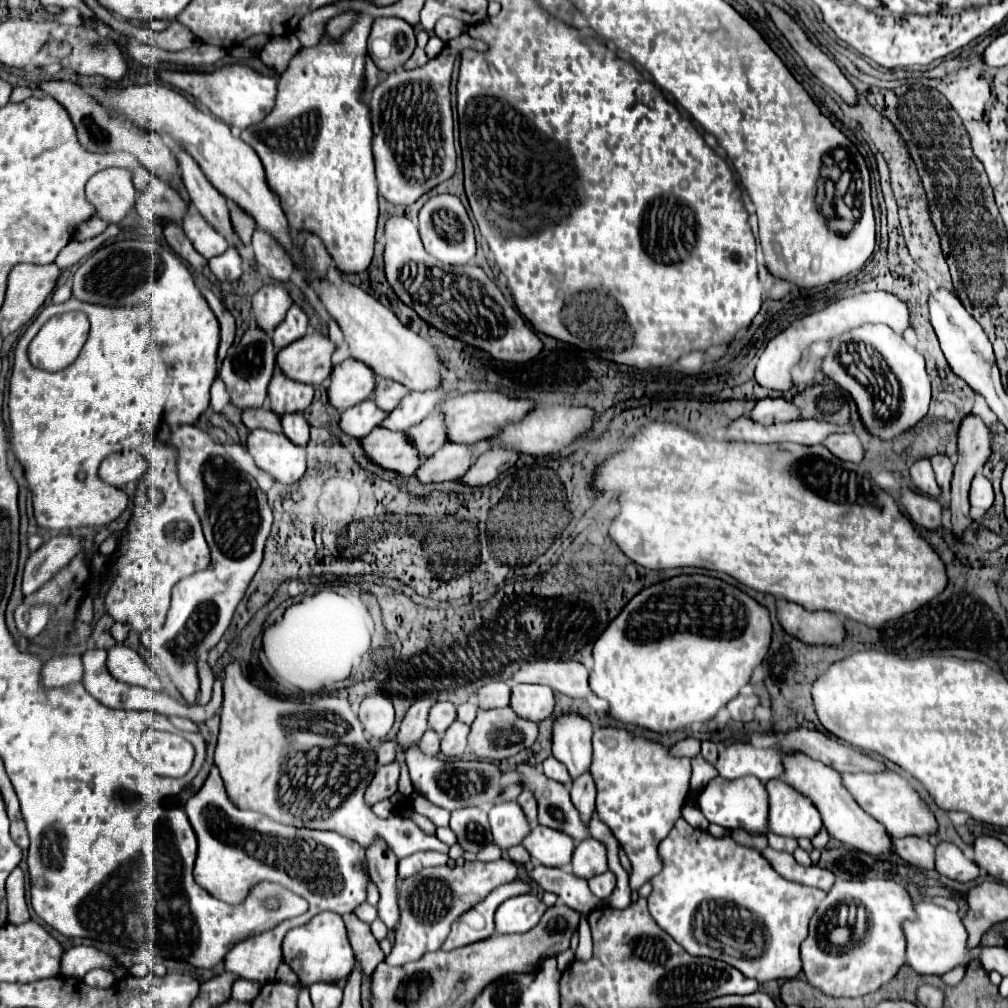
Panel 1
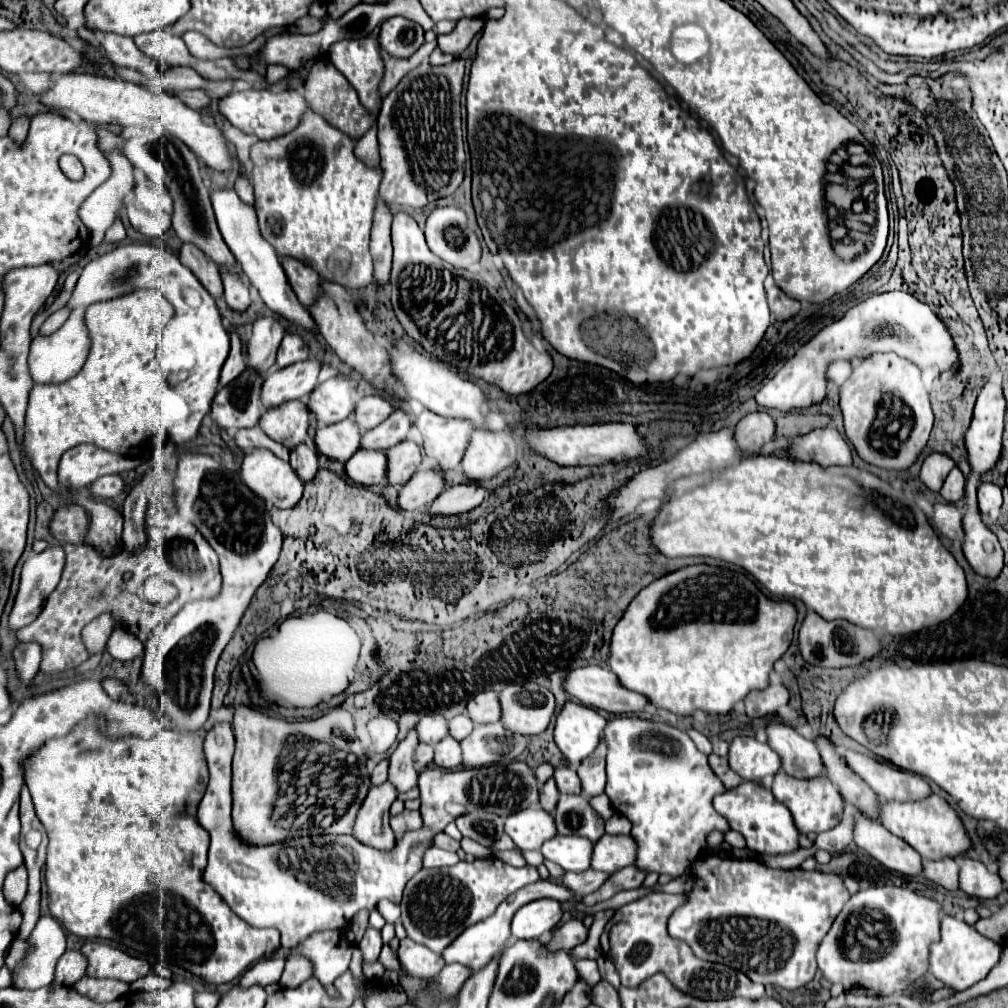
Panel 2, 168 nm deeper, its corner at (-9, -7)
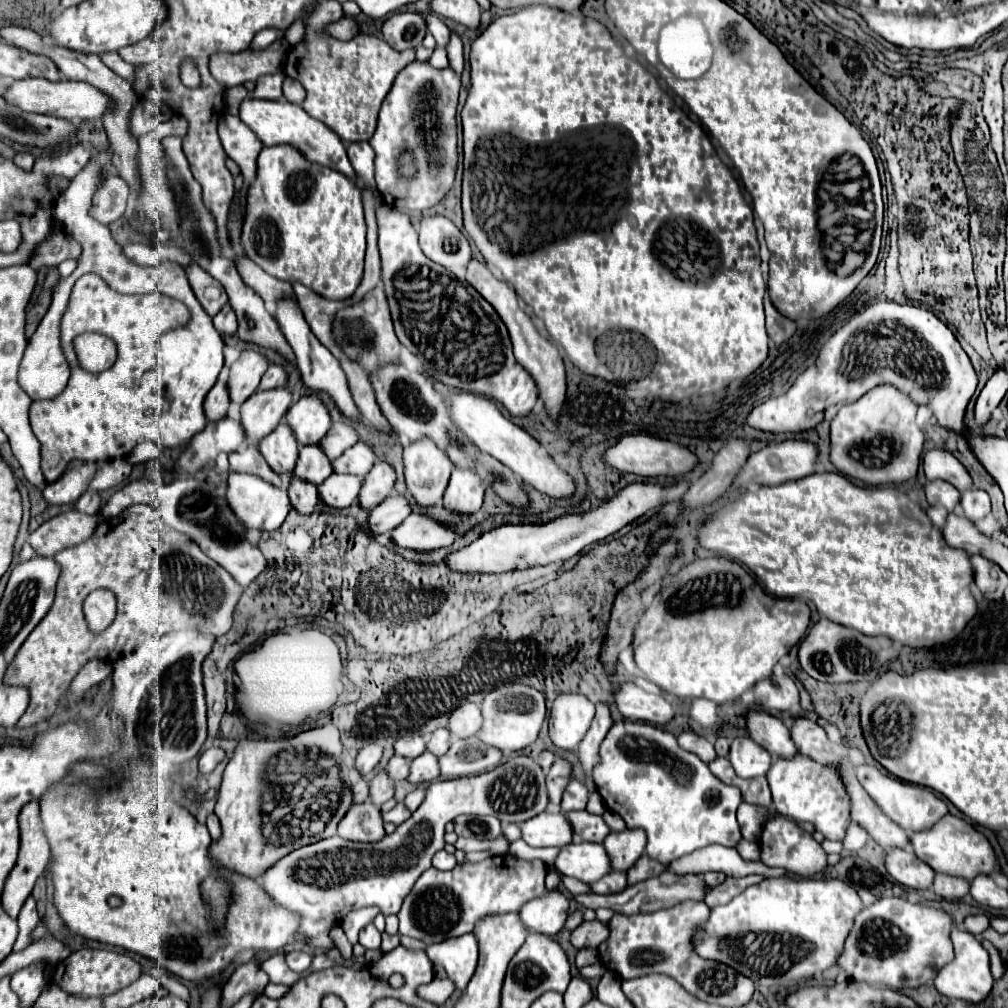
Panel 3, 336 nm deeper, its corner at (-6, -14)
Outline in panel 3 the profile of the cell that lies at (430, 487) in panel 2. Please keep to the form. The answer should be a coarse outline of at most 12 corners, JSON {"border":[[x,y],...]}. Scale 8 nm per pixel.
{"border":[[393,491],[371,511],[367,527],[391,533],[413,511],[401,493]]}

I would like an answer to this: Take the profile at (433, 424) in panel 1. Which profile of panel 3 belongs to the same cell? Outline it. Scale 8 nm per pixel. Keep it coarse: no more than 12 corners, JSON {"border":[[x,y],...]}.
{"border":[[377,461],[359,501],[377,507],[395,489],[395,469]]}

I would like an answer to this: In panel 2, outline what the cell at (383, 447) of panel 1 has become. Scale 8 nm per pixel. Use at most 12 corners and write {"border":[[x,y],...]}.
{"border":[[358,450],[344,462],[352,484],[386,482],[386,454]]}

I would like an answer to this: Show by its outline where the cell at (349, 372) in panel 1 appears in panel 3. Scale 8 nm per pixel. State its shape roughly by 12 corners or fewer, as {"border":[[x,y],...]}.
{"border":[[319,393],[303,395],[285,417],[301,445],[331,427]]}

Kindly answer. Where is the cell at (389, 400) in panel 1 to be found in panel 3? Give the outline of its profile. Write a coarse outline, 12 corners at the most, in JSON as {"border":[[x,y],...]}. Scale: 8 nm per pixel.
{"border":[[335,421],[321,439],[323,451],[337,459],[359,435],[349,421]]}

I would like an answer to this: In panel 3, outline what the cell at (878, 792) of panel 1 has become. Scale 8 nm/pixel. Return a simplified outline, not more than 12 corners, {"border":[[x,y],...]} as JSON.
{"border":[[941,817],[909,837],[933,871],[999,873],[995,853],[971,823]]}

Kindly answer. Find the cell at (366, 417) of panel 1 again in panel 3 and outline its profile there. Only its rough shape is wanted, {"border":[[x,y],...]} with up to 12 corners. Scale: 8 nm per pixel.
{"border":[[305,445],[295,475],[321,485],[333,461],[319,445]]}

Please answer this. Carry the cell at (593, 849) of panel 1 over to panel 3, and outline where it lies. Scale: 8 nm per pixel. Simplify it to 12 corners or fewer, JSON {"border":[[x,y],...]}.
{"border":[[643,831],[609,833],[603,847],[611,869],[631,869],[643,855]]}

